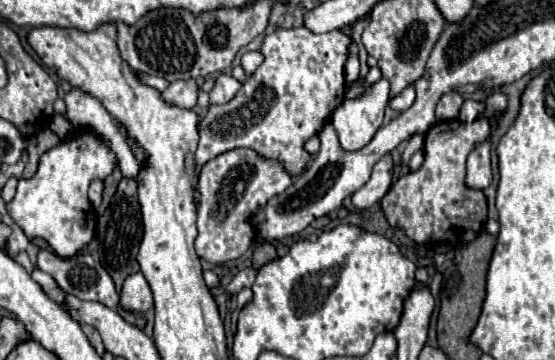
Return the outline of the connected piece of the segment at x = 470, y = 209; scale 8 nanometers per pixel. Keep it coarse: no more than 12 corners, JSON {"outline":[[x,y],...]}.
{"outline":[[486,118],[436,122],[422,168],[380,202],[390,226],[426,246],[472,242],[486,198],[466,158]]}

